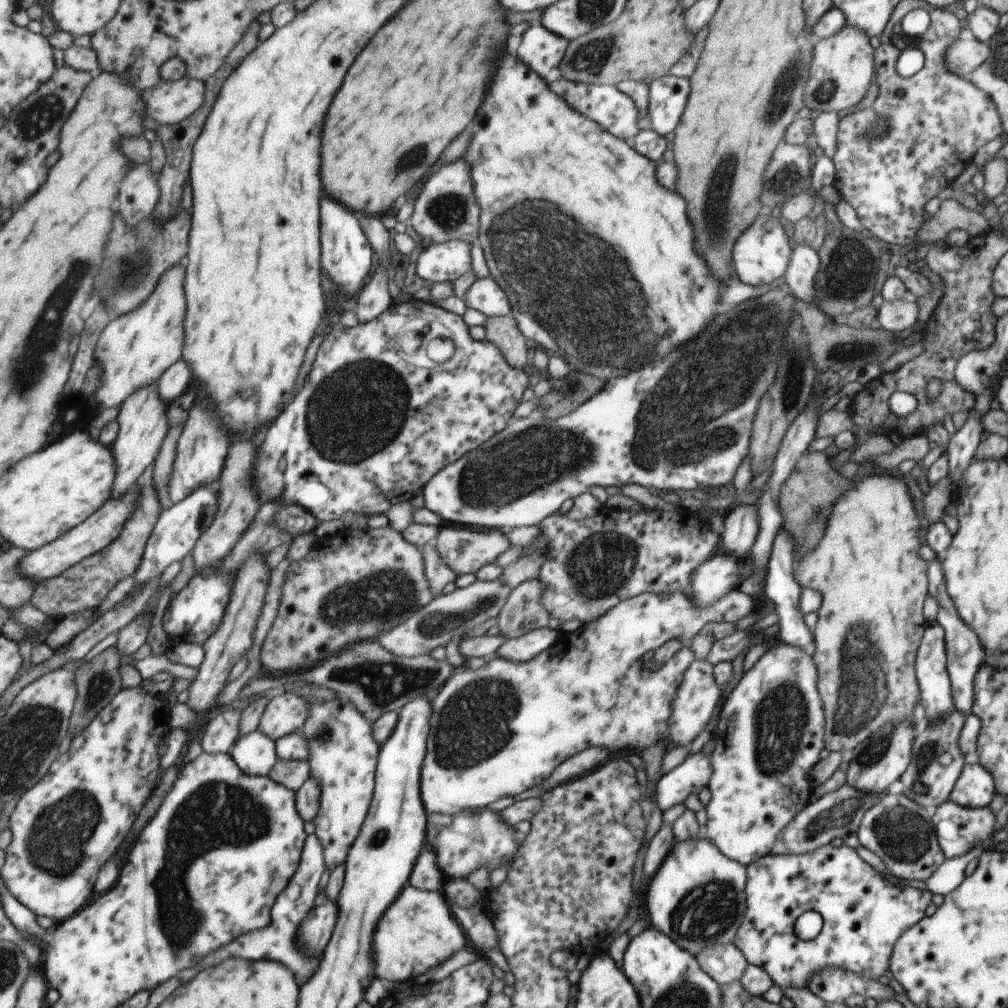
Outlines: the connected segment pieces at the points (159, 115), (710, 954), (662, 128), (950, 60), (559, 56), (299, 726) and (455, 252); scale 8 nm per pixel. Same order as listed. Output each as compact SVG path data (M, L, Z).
M182 78L176 82L162 81L147 94L149 102L149 114L160 124L174 126L194 116L200 110L208 98L207 82L196 78Z
M732 942L704 948L696 954L696 960L719 985L741 980L748 962Z
M662 76L649 85L649 116L647 126L658 134L674 132L686 108L690 84L685 77Z
M966 28L961 32L960 38L946 48L945 62L950 72L967 78L986 62L988 56L990 56L990 46L978 40Z
M531 24L522 36L518 56L536 68L540 76L547 76L552 68L558 68L567 54L569 41L566 37L548 32L544 25Z
M294 693L274 697L264 713L259 730L276 742L294 732L302 731L310 718L312 705Z
M449 240L444 244L427 244L418 256L416 272L428 282L454 282L472 268L472 244Z

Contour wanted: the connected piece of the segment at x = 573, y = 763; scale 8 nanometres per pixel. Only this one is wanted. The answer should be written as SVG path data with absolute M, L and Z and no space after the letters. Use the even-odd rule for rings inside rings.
M590 747L578 752L564 761L564 764L560 764L560 768L556 768L556 772L553 772L552 776L544 780L544 784L541 784L543 791L552 790L560 784L570 782L572 779L575 780L576 777L593 770L607 759L608 751L603 747Z

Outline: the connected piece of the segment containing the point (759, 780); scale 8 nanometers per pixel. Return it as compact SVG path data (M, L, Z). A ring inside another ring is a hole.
M777 639L774 640L774 646L766 652L758 662L754 663L752 668L747 669L744 676L738 685L734 688L734 691L730 694L730 697L725 701L718 724L714 731L716 739L716 748L711 755L710 764L712 764L712 776L708 781L707 787L711 792L711 800L708 805L705 806L707 812L707 823L703 828L703 833L712 840L720 852L724 853L724 856L731 857L732 860L739 861L745 867L755 863L756 860L762 859L763 856L770 854L774 842L778 839L778 836L783 832L784 828L788 826L795 819L795 816L803 810L806 806L806 802L810 800L810 782L808 782L808 772L816 766L818 762L818 752L824 748L824 712L822 710L822 694L819 690L816 690L816 664L814 664L813 656L808 656L805 650L800 650L796 646L786 644L784 641Z

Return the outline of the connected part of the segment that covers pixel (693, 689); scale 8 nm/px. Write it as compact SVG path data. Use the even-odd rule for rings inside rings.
M694 660L691 667L684 672L684 680L680 682L680 690L676 692L676 700L672 700L672 716L668 718L668 749L688 746L710 722L719 693L714 670L714 665L708 661Z

